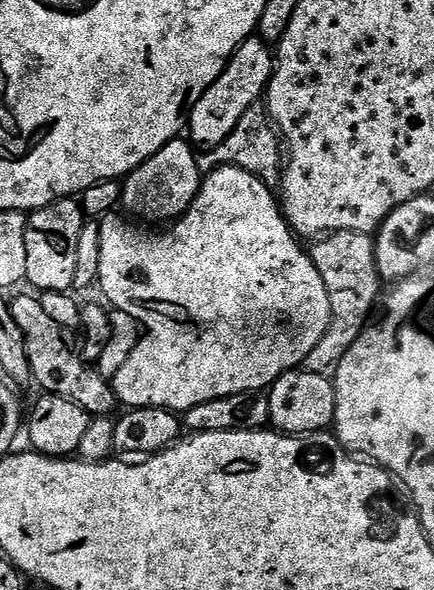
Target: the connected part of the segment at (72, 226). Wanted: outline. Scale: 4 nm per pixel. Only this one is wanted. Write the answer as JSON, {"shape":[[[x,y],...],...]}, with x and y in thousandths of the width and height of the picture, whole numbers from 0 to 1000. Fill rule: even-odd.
{"shape":[[[173,336],[138,337],[92,358],[62,366],[60,475],[85,486],[85,495],[152,493],[171,488],[171,463],[180,458],[180,402],[189,395],[198,366],[191,349]]]}

